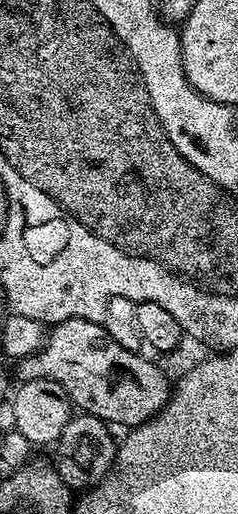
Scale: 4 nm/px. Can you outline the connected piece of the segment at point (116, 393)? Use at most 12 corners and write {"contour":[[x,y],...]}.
{"contour":[[101,322],[57,323],[17,366],[71,407],[133,428],[172,382]]}

